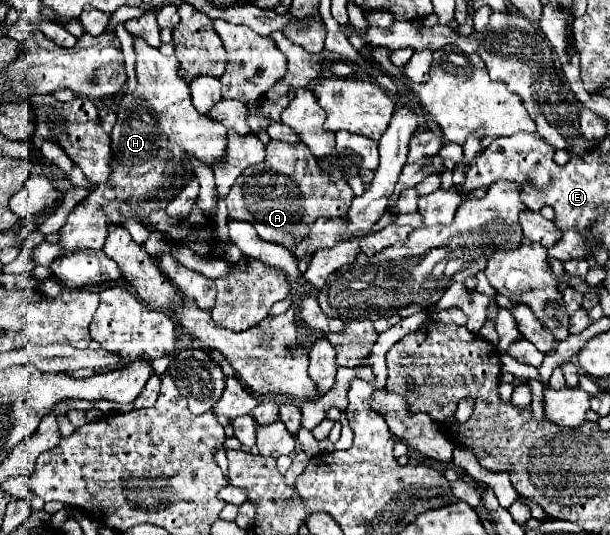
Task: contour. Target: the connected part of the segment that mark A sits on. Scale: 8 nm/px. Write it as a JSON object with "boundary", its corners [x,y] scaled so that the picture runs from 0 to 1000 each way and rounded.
{"boundary":[[[443,262],[436,269],[433,303],[410,310],[384,340],[367,378],[380,411],[410,415],[436,452],[482,464],[505,441],[518,407],[564,404],[577,370],[580,363],[570,340],[538,340],[538,329],[521,314],[518,295],[498,277],[498,269]]]}

